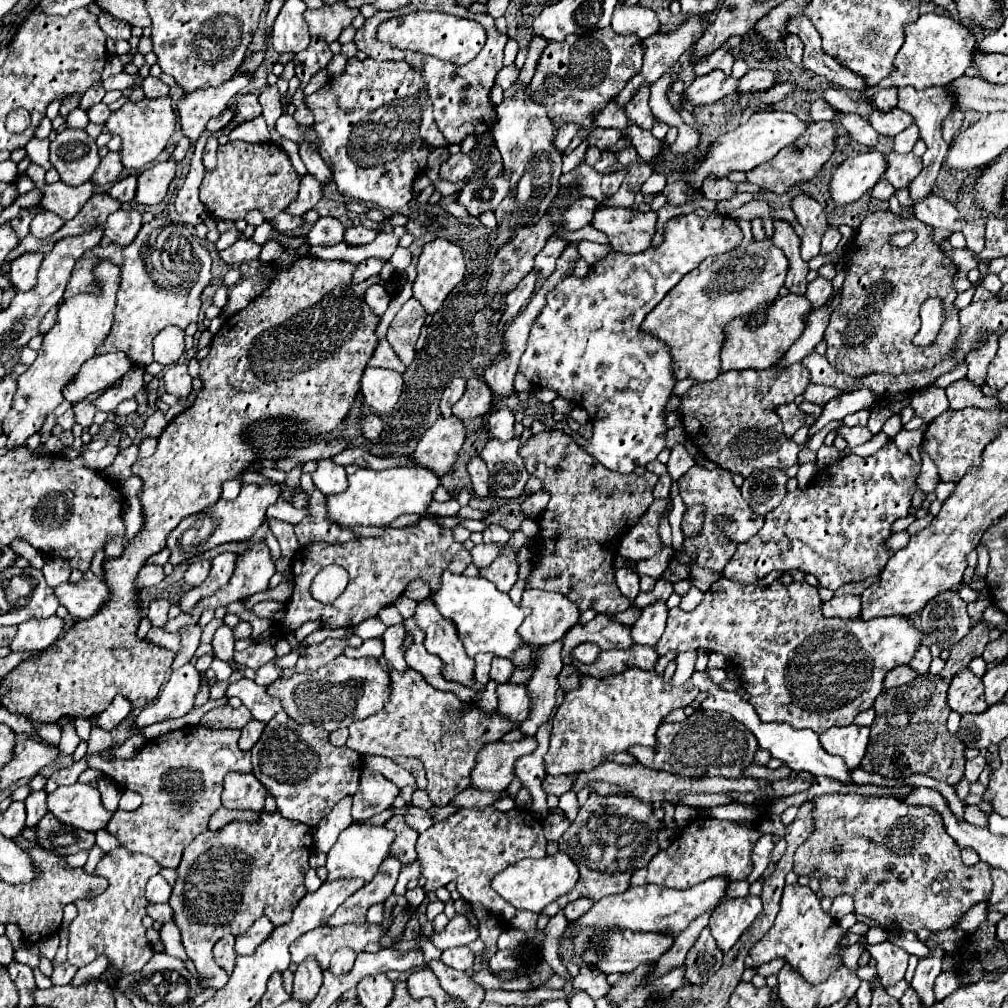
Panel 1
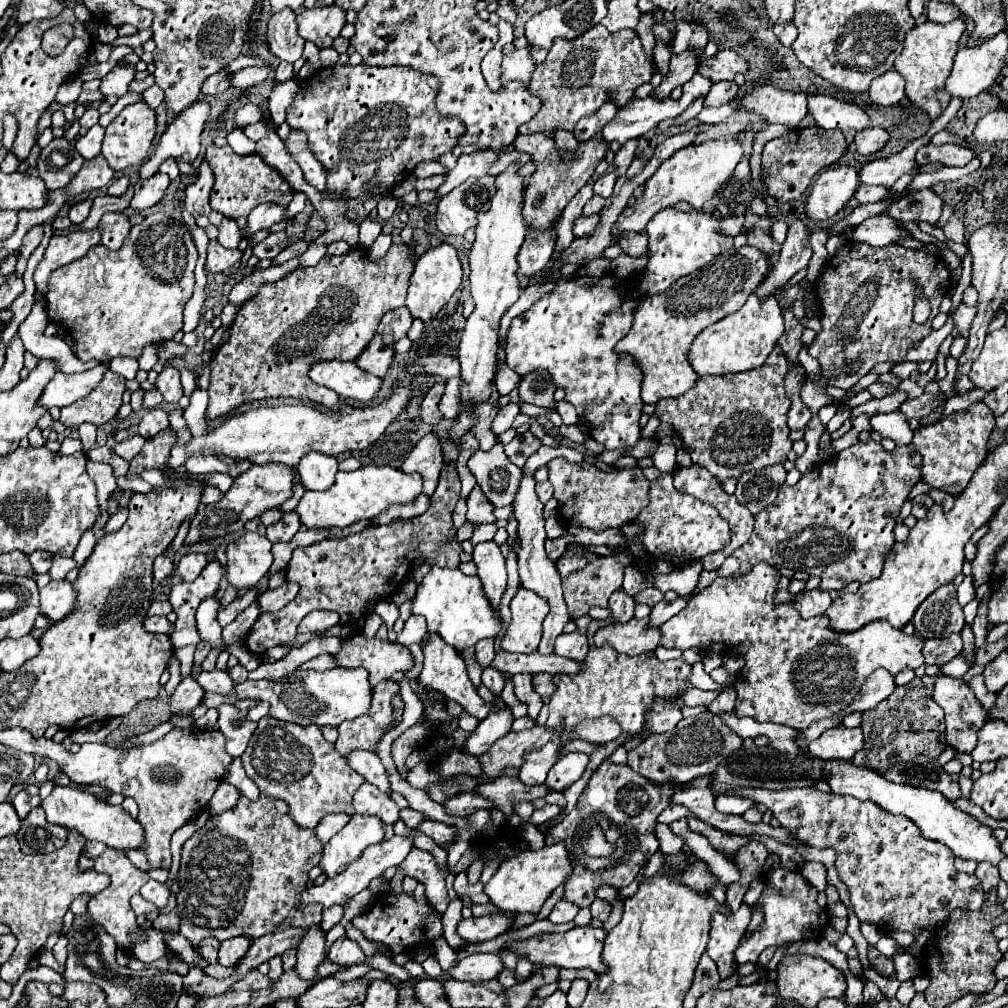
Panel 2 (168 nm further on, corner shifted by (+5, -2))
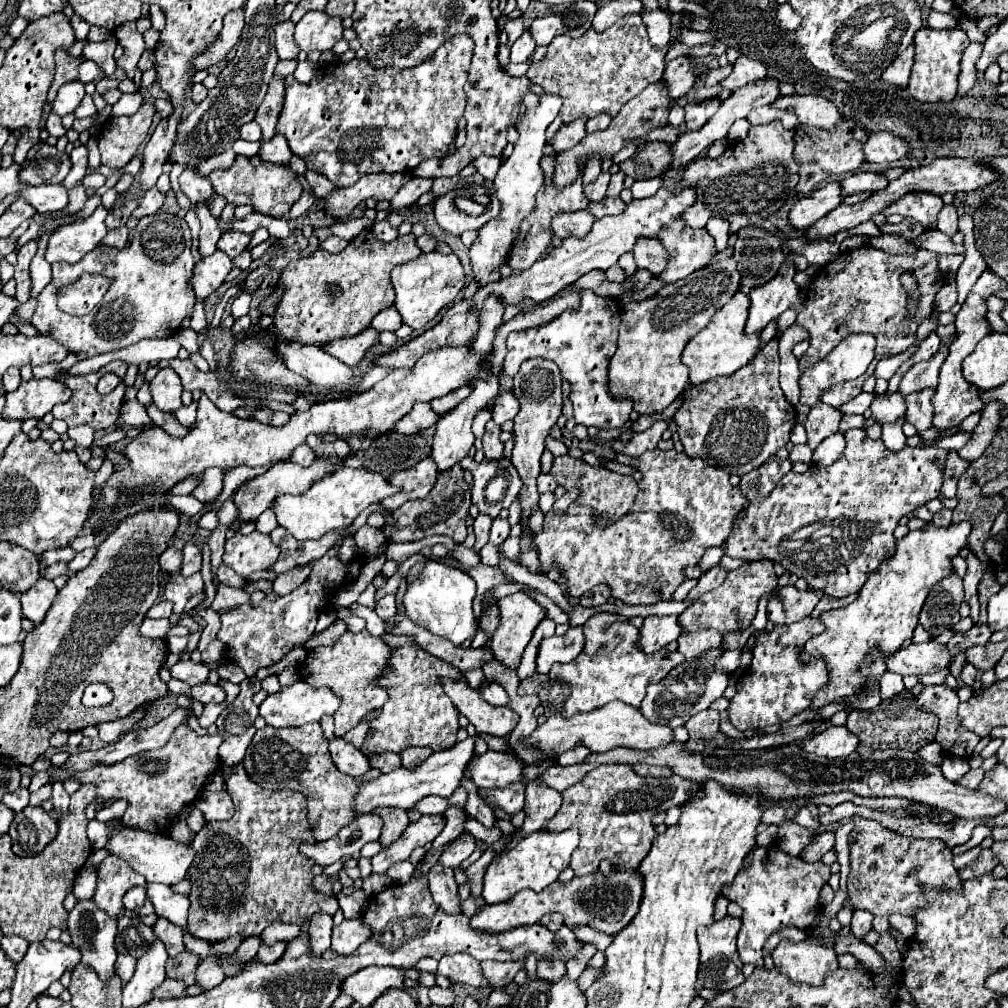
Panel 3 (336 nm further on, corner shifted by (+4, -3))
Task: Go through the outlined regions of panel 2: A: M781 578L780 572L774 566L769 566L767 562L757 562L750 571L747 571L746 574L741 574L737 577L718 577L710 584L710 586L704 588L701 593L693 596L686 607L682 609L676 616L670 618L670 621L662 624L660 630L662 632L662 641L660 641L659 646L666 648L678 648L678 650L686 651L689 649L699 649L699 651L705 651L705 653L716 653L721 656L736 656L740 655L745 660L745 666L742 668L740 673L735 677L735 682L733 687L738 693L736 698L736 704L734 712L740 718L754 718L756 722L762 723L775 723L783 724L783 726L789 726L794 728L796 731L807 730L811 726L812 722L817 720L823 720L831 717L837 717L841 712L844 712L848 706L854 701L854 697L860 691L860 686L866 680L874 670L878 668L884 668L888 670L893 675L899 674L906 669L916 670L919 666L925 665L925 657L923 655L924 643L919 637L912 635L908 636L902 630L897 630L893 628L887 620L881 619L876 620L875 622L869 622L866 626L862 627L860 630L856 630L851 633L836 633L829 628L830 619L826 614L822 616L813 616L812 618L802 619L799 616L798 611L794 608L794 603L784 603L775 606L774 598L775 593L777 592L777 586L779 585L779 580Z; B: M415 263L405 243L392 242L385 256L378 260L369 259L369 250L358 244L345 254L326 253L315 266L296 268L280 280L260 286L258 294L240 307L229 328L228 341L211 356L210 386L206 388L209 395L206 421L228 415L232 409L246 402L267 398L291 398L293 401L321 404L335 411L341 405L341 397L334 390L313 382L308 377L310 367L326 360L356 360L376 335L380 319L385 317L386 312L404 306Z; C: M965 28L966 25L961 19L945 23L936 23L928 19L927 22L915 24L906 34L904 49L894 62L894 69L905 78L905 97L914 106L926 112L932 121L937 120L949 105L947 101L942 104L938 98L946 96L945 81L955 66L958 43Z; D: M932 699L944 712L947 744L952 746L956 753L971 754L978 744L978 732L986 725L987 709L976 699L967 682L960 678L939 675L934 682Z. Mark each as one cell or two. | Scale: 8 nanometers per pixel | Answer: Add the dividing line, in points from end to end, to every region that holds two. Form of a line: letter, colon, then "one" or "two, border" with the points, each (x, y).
A: one
B: one
C: one
D: one

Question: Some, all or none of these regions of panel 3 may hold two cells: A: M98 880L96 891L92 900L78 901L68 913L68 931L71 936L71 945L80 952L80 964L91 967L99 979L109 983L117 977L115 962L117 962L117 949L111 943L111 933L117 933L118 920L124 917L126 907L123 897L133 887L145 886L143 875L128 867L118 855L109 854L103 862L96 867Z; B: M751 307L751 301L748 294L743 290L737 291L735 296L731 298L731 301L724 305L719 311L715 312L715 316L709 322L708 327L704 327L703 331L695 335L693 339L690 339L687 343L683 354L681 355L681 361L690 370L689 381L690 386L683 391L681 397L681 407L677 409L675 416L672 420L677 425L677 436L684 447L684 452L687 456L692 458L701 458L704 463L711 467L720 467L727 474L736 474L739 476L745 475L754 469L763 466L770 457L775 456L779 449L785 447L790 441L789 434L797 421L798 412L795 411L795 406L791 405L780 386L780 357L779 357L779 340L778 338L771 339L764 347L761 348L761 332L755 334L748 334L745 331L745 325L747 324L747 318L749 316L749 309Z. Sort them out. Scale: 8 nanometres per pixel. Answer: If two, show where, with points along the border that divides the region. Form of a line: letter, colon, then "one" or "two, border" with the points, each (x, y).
A: two, border (92, 899), (97, 907), (117, 920)
B: two, border (762, 348), (750, 362), (733, 374), (715, 377), (699, 384), (690, 384)

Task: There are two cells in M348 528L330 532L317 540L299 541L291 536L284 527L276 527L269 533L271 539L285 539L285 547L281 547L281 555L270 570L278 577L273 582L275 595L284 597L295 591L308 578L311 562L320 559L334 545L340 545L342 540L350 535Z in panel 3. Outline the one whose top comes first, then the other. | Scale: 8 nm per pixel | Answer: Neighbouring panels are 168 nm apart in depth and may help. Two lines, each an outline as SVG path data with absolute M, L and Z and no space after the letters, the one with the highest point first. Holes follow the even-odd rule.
M276 527L269 533L271 539L285 539L285 547L281 547L281 555L270 570L276 574L286 573L290 569L304 566L320 559L334 545L340 545L342 540L350 535L348 528L340 531L330 532L317 540L299 541L291 536L284 527Z
M310 564L290 569L286 573L278 574L278 577L273 582L275 595L284 597L295 591L301 586L301 583L308 578L310 574Z

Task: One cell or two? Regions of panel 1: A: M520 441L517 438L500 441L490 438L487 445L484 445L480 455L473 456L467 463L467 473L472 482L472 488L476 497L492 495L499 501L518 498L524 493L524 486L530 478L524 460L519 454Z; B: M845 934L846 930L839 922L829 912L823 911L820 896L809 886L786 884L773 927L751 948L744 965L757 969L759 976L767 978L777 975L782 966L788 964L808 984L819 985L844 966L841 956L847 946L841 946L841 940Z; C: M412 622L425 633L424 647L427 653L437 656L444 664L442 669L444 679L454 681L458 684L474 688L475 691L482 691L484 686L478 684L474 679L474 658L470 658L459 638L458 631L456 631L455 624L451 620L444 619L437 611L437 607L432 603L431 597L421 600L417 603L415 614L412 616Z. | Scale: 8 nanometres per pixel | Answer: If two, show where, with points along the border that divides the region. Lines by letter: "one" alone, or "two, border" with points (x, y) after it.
A: two, border (480, 454), (480, 457), (486, 464), (489, 475), (490, 494)
B: two, border (784, 963), (775, 958), (755, 968)
C: one

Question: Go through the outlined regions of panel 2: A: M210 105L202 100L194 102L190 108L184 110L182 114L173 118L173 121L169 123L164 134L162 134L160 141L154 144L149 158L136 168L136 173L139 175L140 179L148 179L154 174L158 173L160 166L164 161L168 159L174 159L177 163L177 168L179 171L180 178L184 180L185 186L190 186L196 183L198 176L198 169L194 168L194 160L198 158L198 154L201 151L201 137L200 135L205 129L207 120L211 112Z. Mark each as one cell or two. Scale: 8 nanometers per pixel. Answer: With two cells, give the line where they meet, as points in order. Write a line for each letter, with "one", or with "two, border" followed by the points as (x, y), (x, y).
A: one

